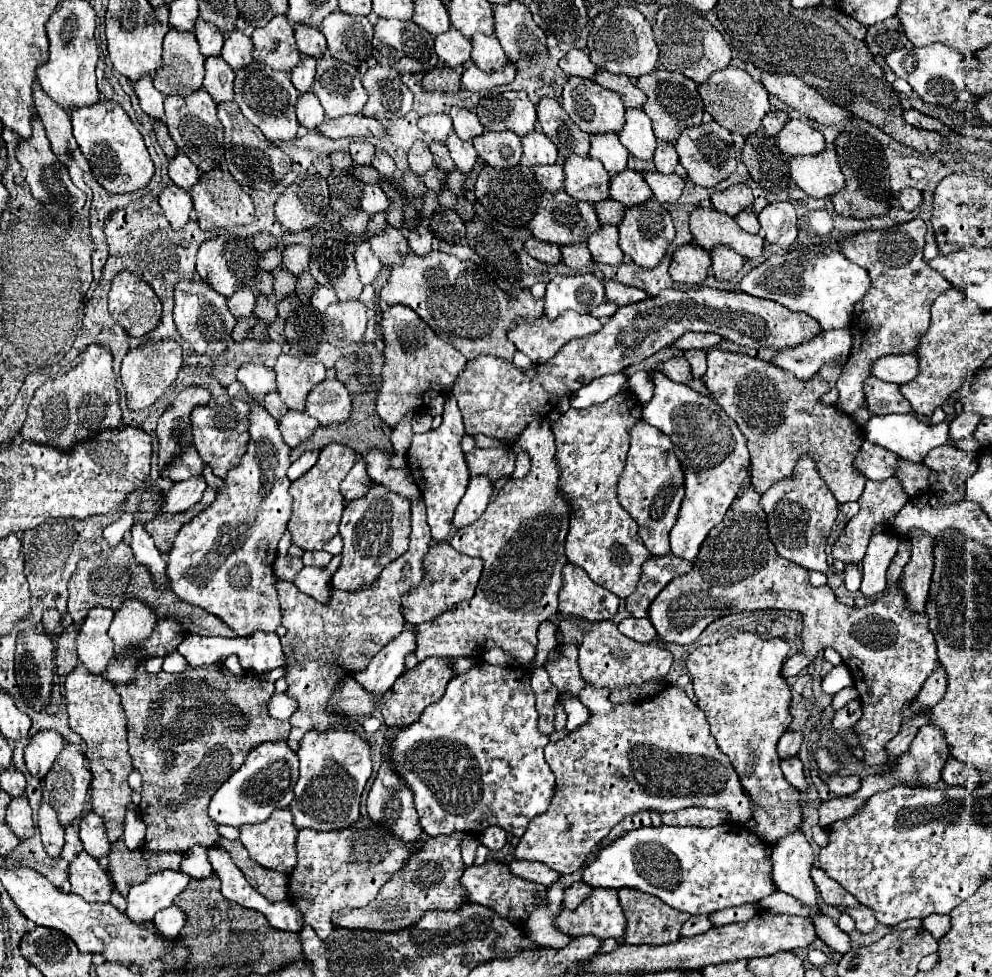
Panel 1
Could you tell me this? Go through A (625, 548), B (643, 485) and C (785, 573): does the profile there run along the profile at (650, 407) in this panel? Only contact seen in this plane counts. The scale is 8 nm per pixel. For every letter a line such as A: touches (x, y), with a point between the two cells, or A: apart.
A: touches (640, 411)
B: touches (682, 470)
C: touches (711, 528)

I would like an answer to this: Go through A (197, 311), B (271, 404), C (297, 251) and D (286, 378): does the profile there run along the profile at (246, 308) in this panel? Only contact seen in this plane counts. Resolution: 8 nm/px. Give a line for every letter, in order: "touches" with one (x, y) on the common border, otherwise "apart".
A: touches (229, 310)
B: apart
C: apart
D: apart

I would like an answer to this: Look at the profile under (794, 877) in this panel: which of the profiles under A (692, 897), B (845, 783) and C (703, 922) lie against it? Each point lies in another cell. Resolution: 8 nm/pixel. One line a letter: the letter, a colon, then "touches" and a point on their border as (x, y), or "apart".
A: touches (771, 869)
B: apart
C: apart

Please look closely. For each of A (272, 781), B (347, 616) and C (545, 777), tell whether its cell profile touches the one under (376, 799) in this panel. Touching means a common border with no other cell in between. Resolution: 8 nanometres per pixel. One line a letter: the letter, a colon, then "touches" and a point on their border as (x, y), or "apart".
A: apart
B: apart
C: touches (412, 794)

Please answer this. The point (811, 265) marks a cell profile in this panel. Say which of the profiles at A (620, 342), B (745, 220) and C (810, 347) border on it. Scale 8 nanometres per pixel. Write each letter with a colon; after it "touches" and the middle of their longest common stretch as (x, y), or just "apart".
A: touches (784, 306)
B: apart
C: touches (835, 328)

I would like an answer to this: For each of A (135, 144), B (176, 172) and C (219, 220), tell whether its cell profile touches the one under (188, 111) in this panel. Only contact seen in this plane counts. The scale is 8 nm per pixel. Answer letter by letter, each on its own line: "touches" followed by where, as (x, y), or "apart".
A: apart
B: touches (190, 160)
C: touches (209, 171)

